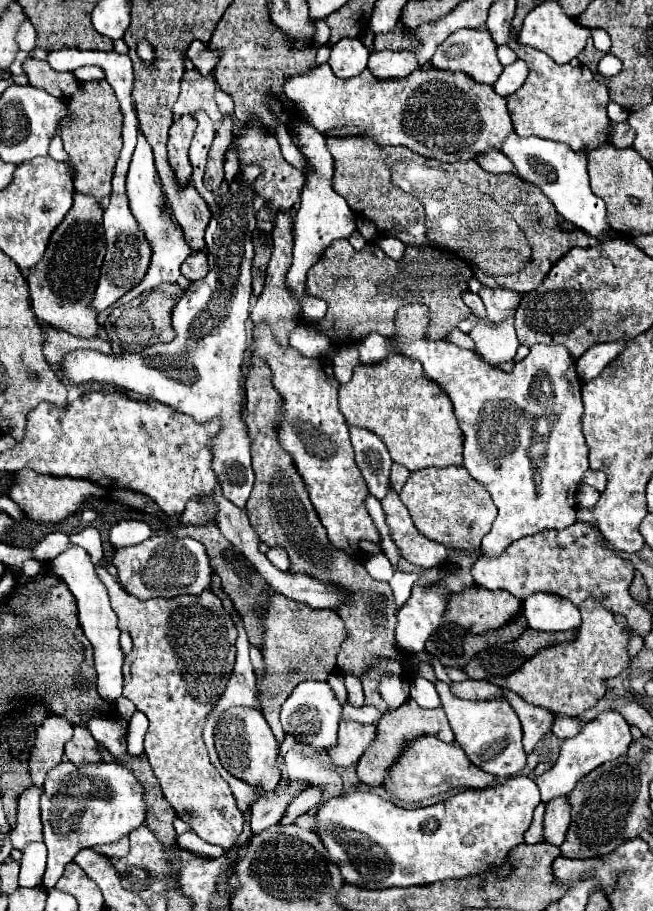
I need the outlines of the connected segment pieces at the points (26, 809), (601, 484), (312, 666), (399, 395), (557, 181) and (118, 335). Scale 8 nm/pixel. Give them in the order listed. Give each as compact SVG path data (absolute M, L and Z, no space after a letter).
M27 788L17 802L17 824L11 830L11 842L15 848L23 848L27 842L39 842L41 834L41 818L39 818L39 796L41 788Z
M587 470L585 476L583 476L583 480L581 480L581 484L589 484L595 490L603 492L605 490L605 474L603 472L595 472L595 470Z
M273 594L269 598L267 608L259 616L259 622L263 628L261 654L265 664L265 674L257 680L259 712L265 714L265 720L271 726L277 744L281 746L285 738L285 730L279 722L281 704L299 682L325 680L337 670L337 654L345 638L345 626L335 610L313 610L281 594Z
M395 354L387 358L387 362L381 362L379 366L359 364L353 370L351 380L347 384L341 384L339 388L339 408L349 424L375 432L389 448L393 462L407 466L411 472L419 468L429 468L429 466L443 468L451 464L459 464L459 466L463 464L463 432L457 426L457 418L451 410L453 406L449 398L439 390L439 386L427 380L419 362L411 358L403 358Z
M515 132L507 136L507 142L503 142L501 152L507 154L511 164L515 166L521 180L535 184L557 208L557 212L573 222L577 228L585 230L591 236L601 236L605 230L613 234L613 230L605 222L605 202L599 200L591 188L589 188L589 174L587 174L587 154L585 152L573 152L567 144L559 144L545 138L523 138Z
M163 284L143 292L129 304L115 308L105 322L111 344L119 346L127 354L127 352L141 352L143 348L159 342L171 342L175 338L175 328L171 326L171 310L175 308L175 302L179 302L183 294L185 288L181 288L179 284Z

